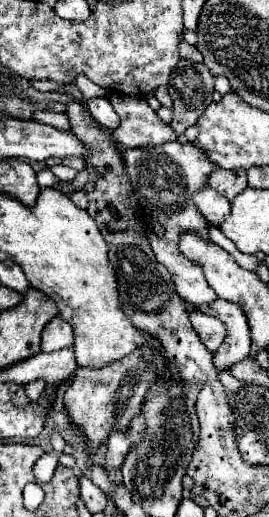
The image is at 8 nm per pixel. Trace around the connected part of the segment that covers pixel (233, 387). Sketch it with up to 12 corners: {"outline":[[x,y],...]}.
{"outline":[[218,371],[218,378],[226,390],[236,393],[245,383],[229,371]]}

